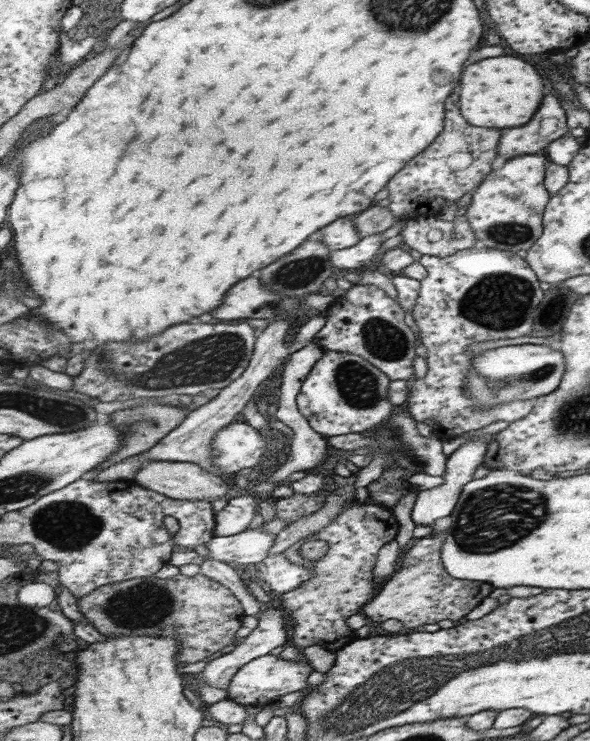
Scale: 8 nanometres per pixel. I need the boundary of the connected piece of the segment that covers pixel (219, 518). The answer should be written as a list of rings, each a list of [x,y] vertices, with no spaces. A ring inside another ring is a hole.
[[[243,495],[229,500],[216,514],[216,536],[233,536],[246,531],[259,512],[259,496]]]

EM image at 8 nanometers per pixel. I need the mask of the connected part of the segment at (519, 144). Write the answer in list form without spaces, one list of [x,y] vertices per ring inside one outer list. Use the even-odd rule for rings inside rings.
[[[547,94],[541,112],[523,128],[507,130],[507,136],[501,137],[499,156],[494,162],[499,169],[501,163],[525,154],[537,154],[545,150],[551,142],[563,136],[568,130],[565,126],[565,114],[559,108],[557,96]],[[505,156],[505,158],[501,158]]]

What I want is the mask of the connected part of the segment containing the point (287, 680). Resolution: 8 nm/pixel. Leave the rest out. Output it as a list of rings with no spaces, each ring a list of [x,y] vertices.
[[[269,653],[240,668],[227,691],[229,691],[229,698],[239,704],[269,706],[272,700],[279,698],[279,696],[287,696],[291,692],[299,692],[303,688],[307,689],[309,676],[315,671],[315,667],[309,660],[307,662],[285,660],[280,655],[273,656],[273,653]]]

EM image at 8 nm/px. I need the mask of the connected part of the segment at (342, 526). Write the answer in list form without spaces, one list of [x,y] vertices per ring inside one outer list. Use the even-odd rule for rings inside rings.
[[[370,500],[369,504],[360,504],[359,502],[350,503],[346,510],[333,520],[329,526],[325,526],[323,530],[319,530],[317,534],[305,536],[301,538],[297,544],[293,544],[291,548],[285,550],[285,556],[289,557],[294,564],[304,565],[308,569],[316,572],[311,581],[301,584],[301,587],[295,588],[291,592],[287,592],[280,596],[282,606],[287,615],[291,616],[293,644],[298,647],[321,646],[327,650],[338,652],[341,648],[345,648],[348,644],[355,642],[358,638],[355,630],[347,624],[347,620],[351,616],[362,612],[365,604],[369,604],[375,598],[375,590],[377,590],[377,578],[374,574],[378,556],[381,549],[389,542],[395,540],[395,536],[399,534],[399,522],[395,518],[391,509],[377,505]],[[313,540],[323,540],[329,543],[329,551],[327,555],[321,559],[313,560],[301,554],[301,546]]]

